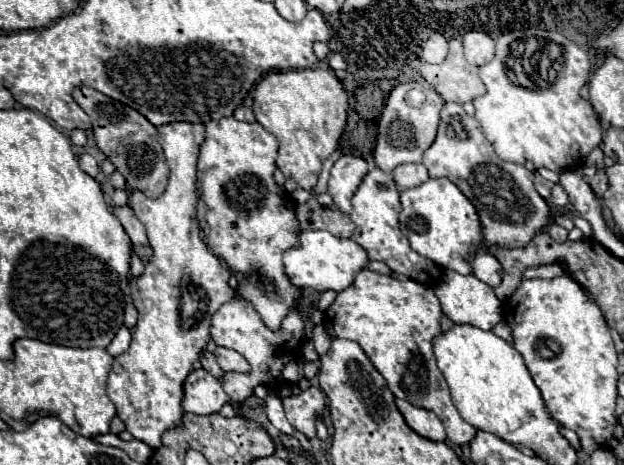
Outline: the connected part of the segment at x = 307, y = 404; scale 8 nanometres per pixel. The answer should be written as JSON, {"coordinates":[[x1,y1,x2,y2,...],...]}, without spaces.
{"coordinates":[[307,388,299,394,281,396,287,420,295,430,305,434,309,440,315,438,317,420,323,418,325,412,325,394,319,388]]}

